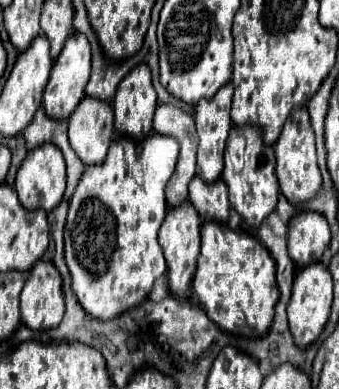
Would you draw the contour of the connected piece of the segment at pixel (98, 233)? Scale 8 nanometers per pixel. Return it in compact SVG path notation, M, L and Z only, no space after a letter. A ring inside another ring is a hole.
M151 133L145 141L133 141L119 137L109 145L109 153L101 165L89 165L81 175L81 181L69 201L67 225L65 225L65 263L73 279L73 293L83 309L101 321L115 319L147 299L155 279L165 271L165 257L157 241L157 231L167 213L165 183L173 175L177 163L179 145L173 137Z

